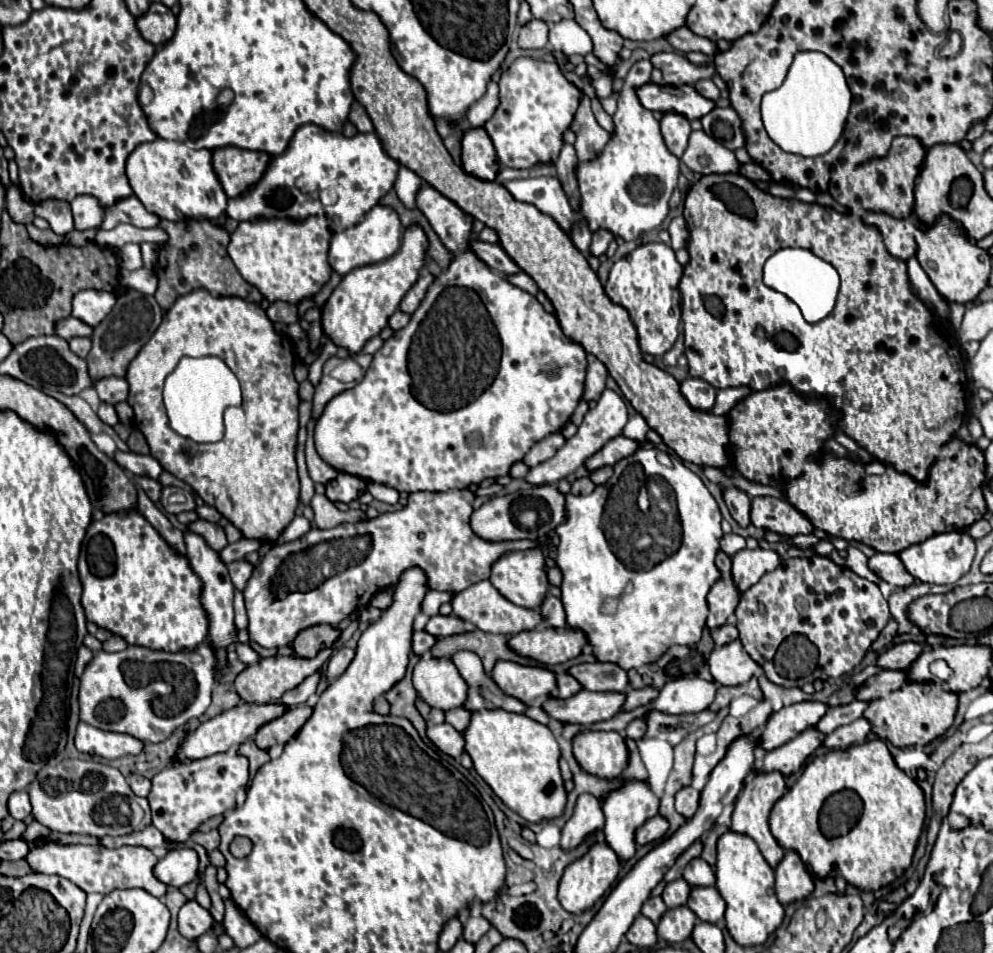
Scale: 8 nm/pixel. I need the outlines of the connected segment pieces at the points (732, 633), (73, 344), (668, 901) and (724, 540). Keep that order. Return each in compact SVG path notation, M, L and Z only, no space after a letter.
M721 625L715 631L711 631L711 635L713 635L715 645L725 645L725 643L731 643L733 639L737 639L739 631L735 625Z
M73 337L73 339L69 339L69 347L75 355L87 357L87 353L91 349L91 341L89 341L89 337Z
M675 879L675 881L671 881L671 883L663 889L663 895L661 895L661 897L663 897L665 905L667 905L669 909L673 909L673 907L681 907L681 905L687 903L689 891L691 891L691 885L685 883L685 879Z
M729 533L729 535L723 535L721 537L721 551L727 553L729 557L733 557L737 551L745 549L745 539L741 535L735 535L735 533Z

